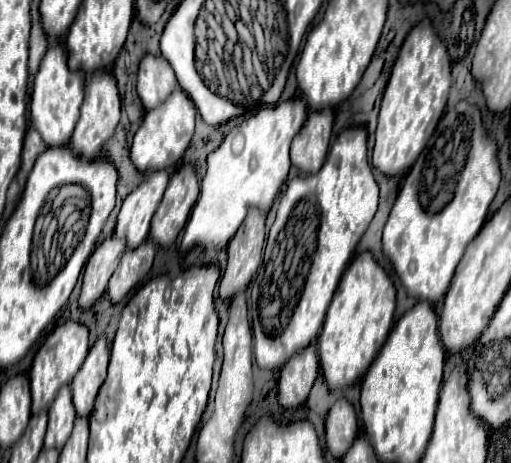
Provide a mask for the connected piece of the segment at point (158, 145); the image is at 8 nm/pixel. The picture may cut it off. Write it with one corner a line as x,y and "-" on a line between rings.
176,88
154,110
146,110
144,120
134,134
134,142
130,148
130,158
132,158
134,166
140,172
144,172
144,170
154,172
154,170
162,170
166,166
174,166
190,144
190,138
194,134
194,118
196,118
196,108
194,108
192,100
186,96
186,92
182,92
180,88

